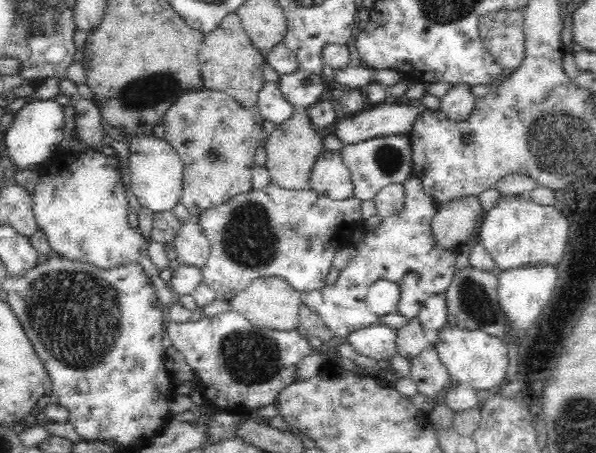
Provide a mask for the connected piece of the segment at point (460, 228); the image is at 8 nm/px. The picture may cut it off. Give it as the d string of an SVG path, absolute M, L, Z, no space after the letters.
M477 194L453 196L451 199L443 200L440 203L440 210L432 221L433 234L437 236L439 244L452 246L453 244L467 241L471 234L477 232L482 211L483 205L481 205Z

